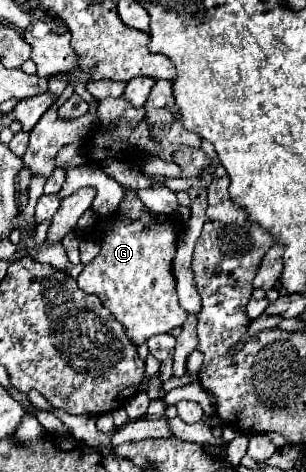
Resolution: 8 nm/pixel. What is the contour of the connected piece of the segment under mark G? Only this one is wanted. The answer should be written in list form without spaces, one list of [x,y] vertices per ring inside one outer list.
[[[145,209],[139,219],[129,219],[115,213],[109,217],[109,231],[101,235],[101,253],[77,277],[79,287],[85,293],[97,295],[117,321],[125,325],[135,345],[147,343],[157,333],[181,327],[187,317],[187,311],[177,301],[173,277],[173,257],[181,231],[183,225],[173,215],[159,215]]]

